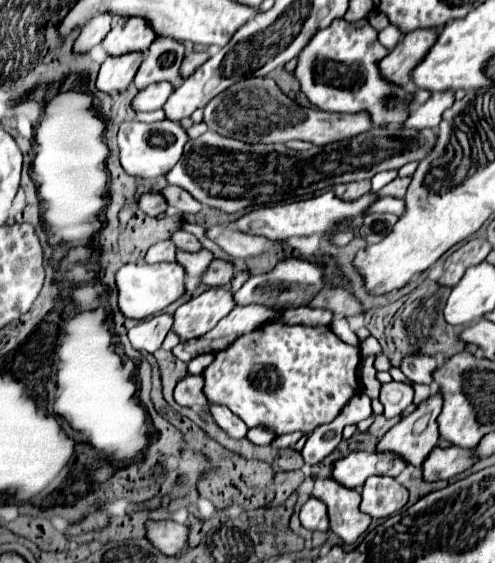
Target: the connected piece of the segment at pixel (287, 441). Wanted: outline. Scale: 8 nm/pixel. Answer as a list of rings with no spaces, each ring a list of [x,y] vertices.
[[[291,432],[291,434],[283,434],[283,436],[275,436],[271,446],[275,446],[275,448],[291,448],[291,446],[295,446],[295,442],[301,436],[303,436],[301,432]]]

